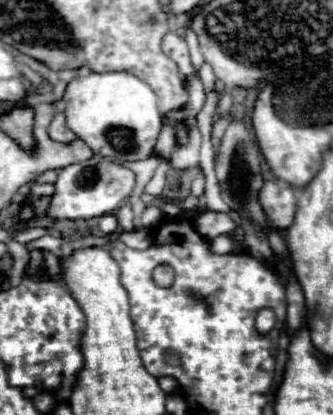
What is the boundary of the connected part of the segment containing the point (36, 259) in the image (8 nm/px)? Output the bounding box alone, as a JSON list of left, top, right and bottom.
[25,250,49,280]

